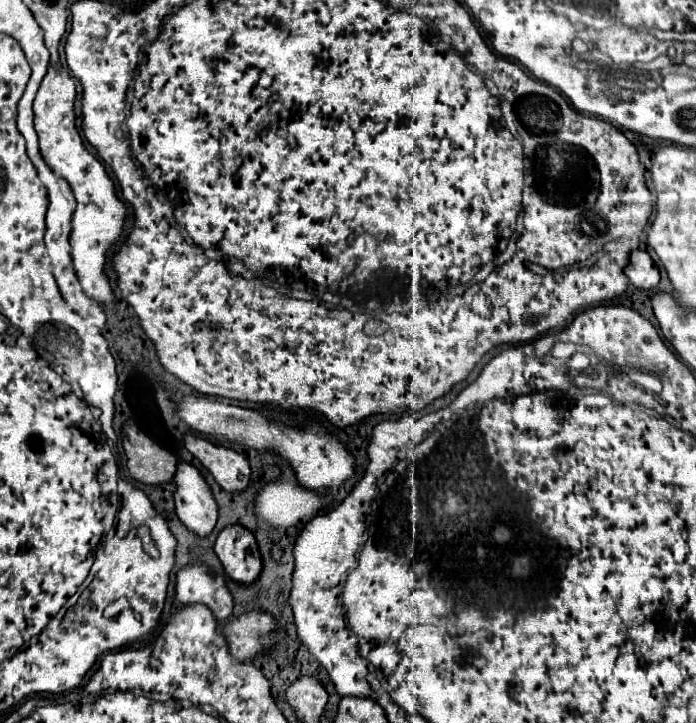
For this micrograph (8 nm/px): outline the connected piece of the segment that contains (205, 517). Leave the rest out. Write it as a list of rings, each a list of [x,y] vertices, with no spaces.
[[[181,460],[173,482],[173,500],[179,520],[199,536],[211,534],[217,522],[217,502],[199,468]]]

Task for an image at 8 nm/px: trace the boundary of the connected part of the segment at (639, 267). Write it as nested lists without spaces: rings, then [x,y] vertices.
[[[633,250],[629,254],[629,264],[625,266],[625,274],[635,288],[653,290],[659,284],[659,268],[655,266],[653,258],[647,250]]]

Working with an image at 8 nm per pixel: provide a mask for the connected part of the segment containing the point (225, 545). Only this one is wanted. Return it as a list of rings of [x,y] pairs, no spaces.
[[[241,524],[227,526],[219,532],[215,554],[219,556],[227,576],[237,582],[253,582],[263,568],[255,536]]]

